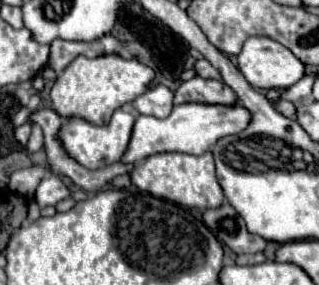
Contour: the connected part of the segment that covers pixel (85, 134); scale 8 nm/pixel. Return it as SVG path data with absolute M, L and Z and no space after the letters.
M119 108L119 110L115 110L115 114L111 116L111 122L107 126L95 126L81 118L69 118L63 122L59 136L61 136L63 148L67 150L67 154L71 158L75 158L79 164L83 164L89 170L99 170L103 166L115 164L123 158L123 154L129 146L133 124L135 124L135 116Z

